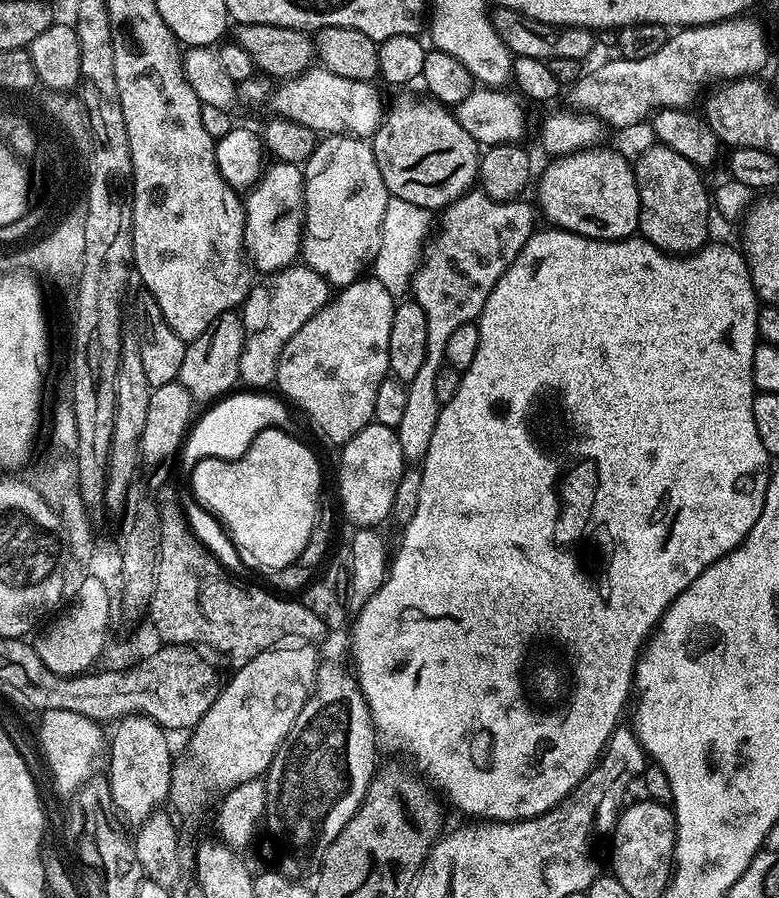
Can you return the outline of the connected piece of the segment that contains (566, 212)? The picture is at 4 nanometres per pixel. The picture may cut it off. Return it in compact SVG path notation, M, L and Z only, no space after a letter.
M604 147L553 159L540 178L538 208L552 219L555 227L565 232L577 232L595 240L626 240L635 237L640 227L636 174L622 153Z

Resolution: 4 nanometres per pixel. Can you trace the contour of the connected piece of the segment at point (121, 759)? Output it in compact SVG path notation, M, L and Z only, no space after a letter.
M146 715L125 716L123 720L115 725L116 733L110 736L110 760L109 794L110 804L113 809L124 815L124 820L128 824L140 826L144 821L152 817L153 812L161 807L160 804L165 799L169 799L172 791L172 778L174 775L174 755L168 749L168 740L165 729Z

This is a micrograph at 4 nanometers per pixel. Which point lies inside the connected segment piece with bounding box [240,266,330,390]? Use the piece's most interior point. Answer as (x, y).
(275, 310)

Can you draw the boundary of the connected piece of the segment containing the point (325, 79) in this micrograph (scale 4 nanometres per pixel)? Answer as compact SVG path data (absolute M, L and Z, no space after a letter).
M314 66L301 76L285 79L279 85L279 115L298 122L317 134L351 134L361 138L371 137L380 127L382 104L376 93L376 84L366 80L342 78L326 67Z

